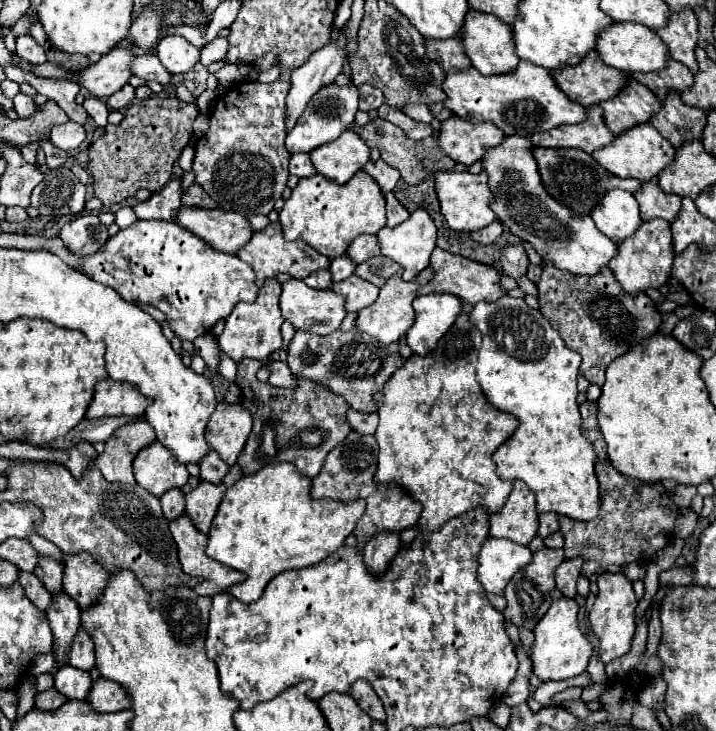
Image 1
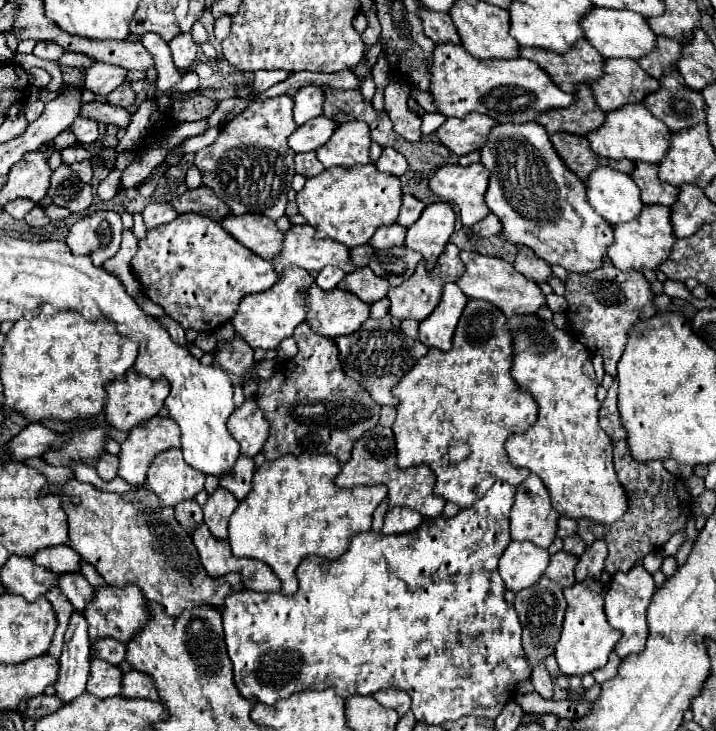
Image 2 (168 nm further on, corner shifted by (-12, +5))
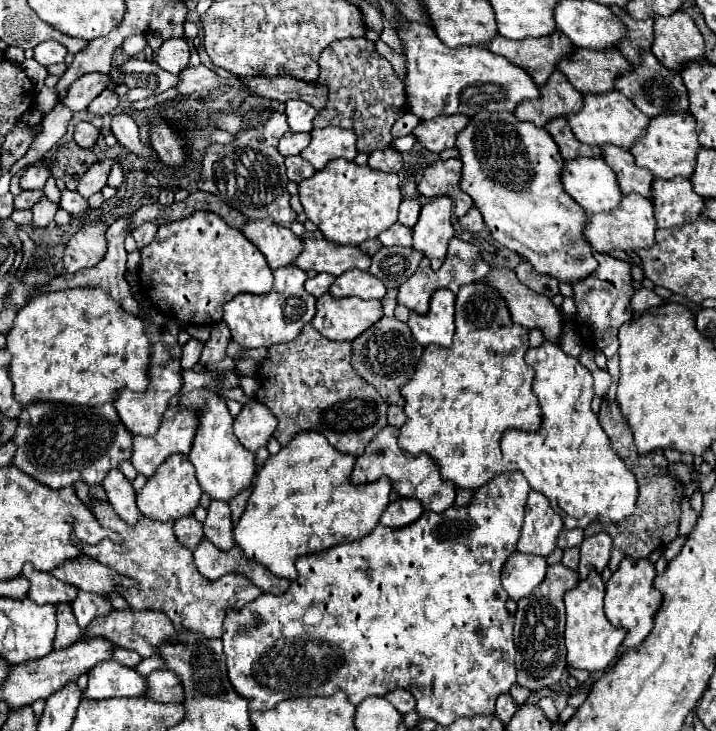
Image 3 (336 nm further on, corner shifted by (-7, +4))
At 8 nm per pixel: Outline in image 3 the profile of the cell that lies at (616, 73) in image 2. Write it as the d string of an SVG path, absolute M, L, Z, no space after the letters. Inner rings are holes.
M575 49L575 59L563 59L559 71L583 95L603 95L615 91L615 79L631 71L631 63L623 59L619 49L613 51L583 51ZM581 67L583 73L581 73Z

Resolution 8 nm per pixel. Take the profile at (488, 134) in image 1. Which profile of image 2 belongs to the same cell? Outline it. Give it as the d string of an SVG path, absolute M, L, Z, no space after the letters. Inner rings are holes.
M472 112L466 114L464 118L446 118L446 122L436 130L436 136L454 154L464 156L484 146L484 140L494 124L496 120Z

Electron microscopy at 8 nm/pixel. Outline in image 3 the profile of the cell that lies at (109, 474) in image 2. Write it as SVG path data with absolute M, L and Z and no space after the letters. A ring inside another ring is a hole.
M111 469L101 485L107 491L109 503L119 513L119 517L125 523L133 525L141 513L139 513L139 509L135 505L135 493L133 493L131 481L127 481L125 475L119 469Z

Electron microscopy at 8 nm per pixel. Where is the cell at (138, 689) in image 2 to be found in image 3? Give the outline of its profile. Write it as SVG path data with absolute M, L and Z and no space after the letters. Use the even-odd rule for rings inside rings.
M155 669L147 677L145 697L157 703L181 703L183 701L183 687L179 677L167 669Z

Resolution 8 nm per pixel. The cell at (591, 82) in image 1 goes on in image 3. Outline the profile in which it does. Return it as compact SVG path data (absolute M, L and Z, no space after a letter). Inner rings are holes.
M561 31L549 35L547 39L523 39L523 43L511 43L509 39L495 39L489 51L503 55L511 63L523 67L537 87L543 87L553 71L557 71L557 63L573 53L573 43Z

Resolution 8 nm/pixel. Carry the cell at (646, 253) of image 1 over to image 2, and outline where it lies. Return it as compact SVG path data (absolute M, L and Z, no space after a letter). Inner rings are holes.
M644 206L644 210L632 220L614 228L614 242L608 246L608 258L620 270L656 270L664 258L670 256L670 248L674 244L674 234L670 226L670 210L668 206Z

